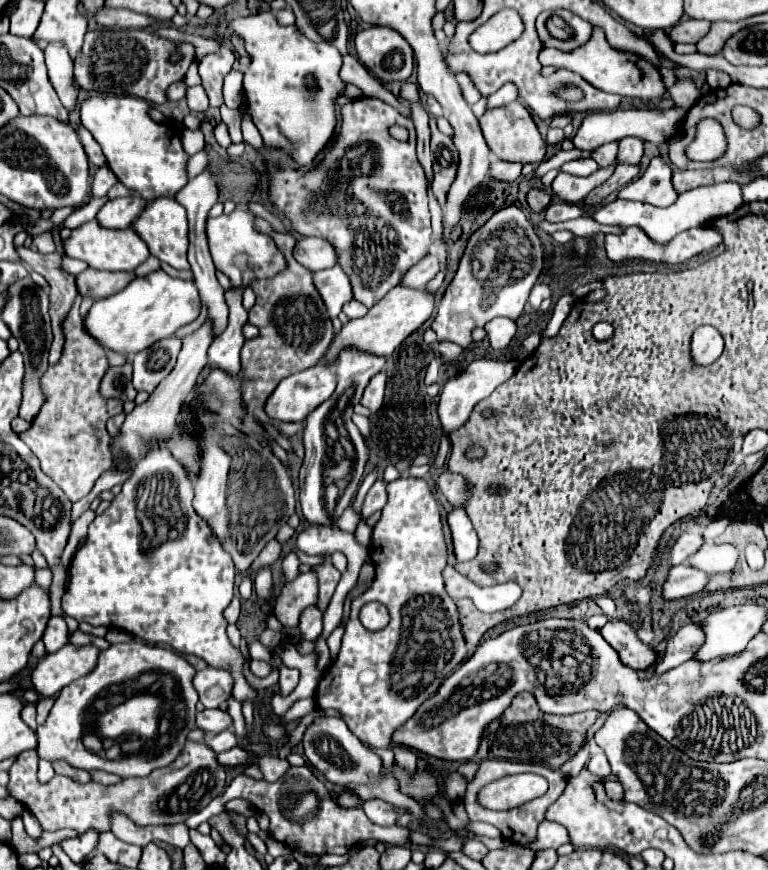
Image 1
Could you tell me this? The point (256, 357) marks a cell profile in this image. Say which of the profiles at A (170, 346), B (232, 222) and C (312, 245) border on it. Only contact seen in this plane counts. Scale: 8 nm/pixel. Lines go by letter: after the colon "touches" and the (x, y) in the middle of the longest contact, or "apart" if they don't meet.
A: apart
B: touches (277, 246)
C: touches (298, 260)

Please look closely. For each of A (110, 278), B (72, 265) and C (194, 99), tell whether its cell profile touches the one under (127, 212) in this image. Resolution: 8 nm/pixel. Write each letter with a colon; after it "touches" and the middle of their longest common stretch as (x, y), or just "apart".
A: apart
B: apart
C: apart

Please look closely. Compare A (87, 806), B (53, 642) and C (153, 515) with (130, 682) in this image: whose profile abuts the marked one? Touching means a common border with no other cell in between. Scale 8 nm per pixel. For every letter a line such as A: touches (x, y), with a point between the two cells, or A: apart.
A: touches (159, 767)
B: apart
C: touches (146, 642)

